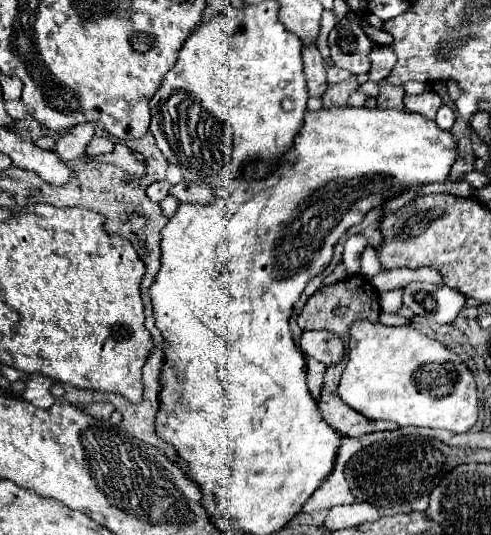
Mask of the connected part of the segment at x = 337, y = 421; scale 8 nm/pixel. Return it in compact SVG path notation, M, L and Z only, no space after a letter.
M327 370L325 382L323 382L323 392L319 398L319 410L321 418L339 434L343 436L361 436L377 430L397 430L397 422L385 422L385 420L369 420L363 418L363 414L351 410L347 404L341 402L337 394L337 384L339 384L339 370Z

